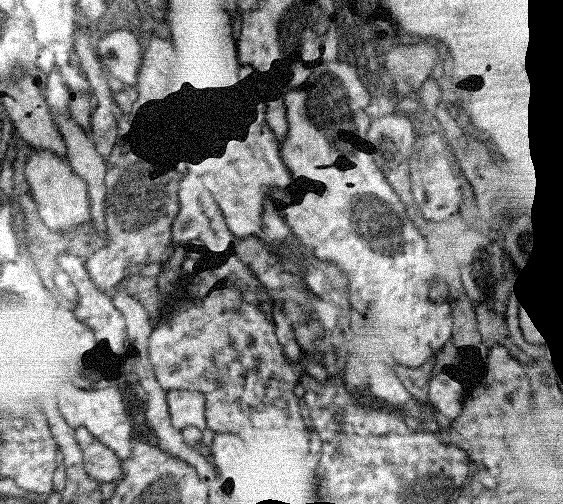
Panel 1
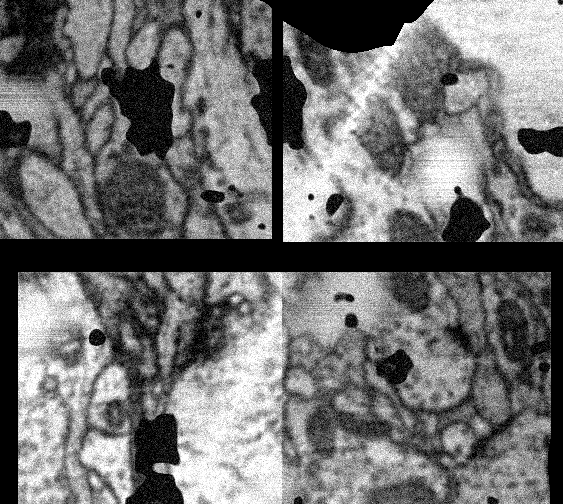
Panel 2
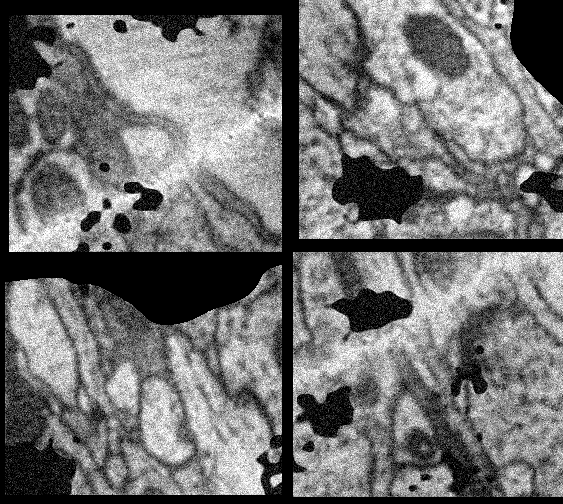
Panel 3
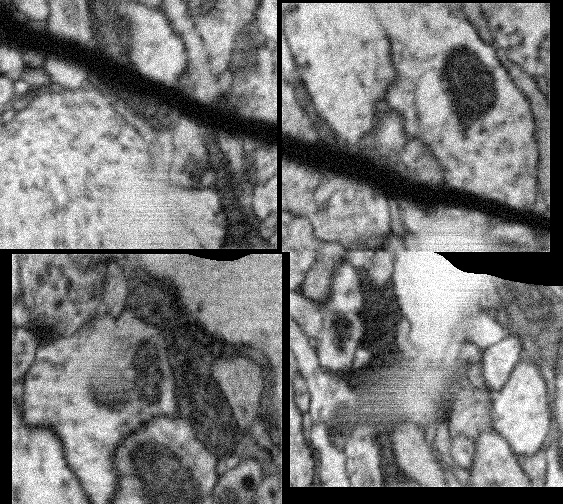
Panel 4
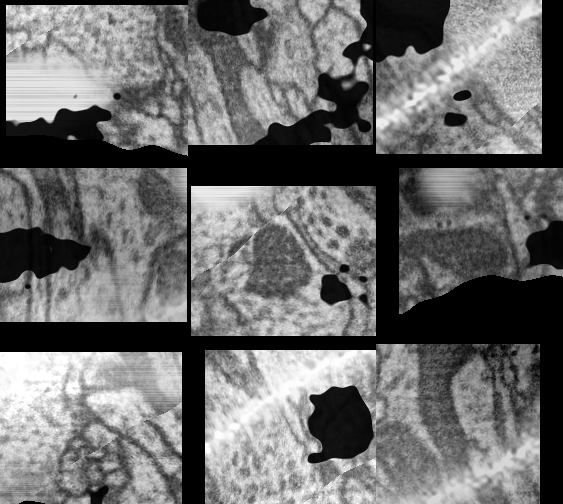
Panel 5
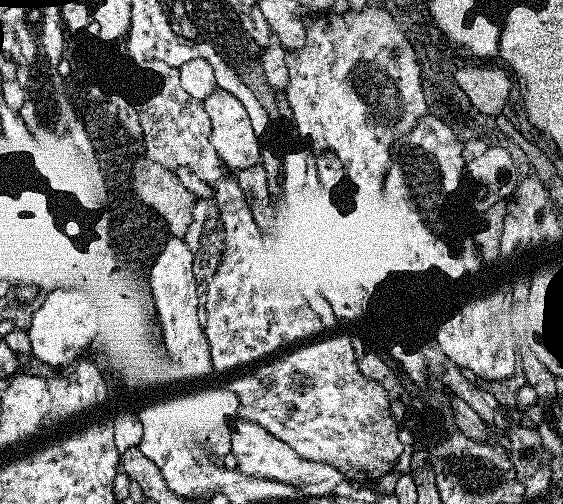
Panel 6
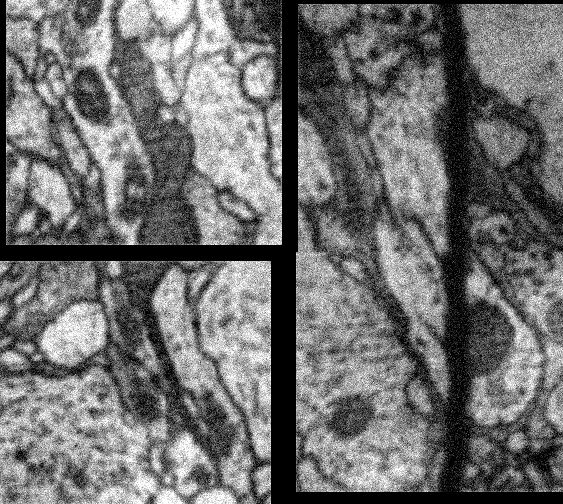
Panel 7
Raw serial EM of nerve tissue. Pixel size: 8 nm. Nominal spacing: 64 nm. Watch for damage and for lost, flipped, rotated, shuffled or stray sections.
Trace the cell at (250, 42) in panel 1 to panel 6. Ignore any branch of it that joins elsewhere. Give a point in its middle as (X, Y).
(352, 90)

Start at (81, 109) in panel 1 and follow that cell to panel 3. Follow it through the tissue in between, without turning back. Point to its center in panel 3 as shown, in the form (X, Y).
(80, 423)

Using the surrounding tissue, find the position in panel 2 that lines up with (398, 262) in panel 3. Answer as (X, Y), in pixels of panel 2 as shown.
(87, 210)

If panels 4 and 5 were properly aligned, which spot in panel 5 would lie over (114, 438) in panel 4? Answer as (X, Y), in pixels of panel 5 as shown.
(150, 240)

